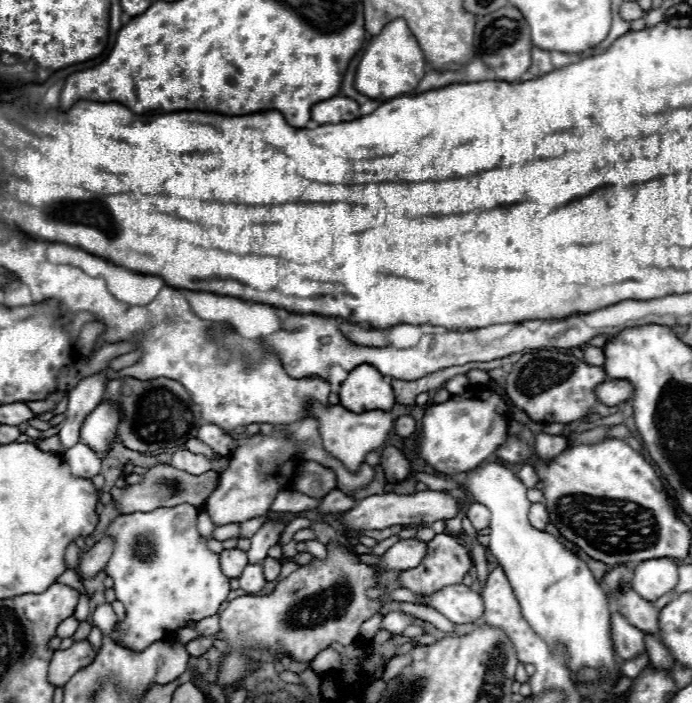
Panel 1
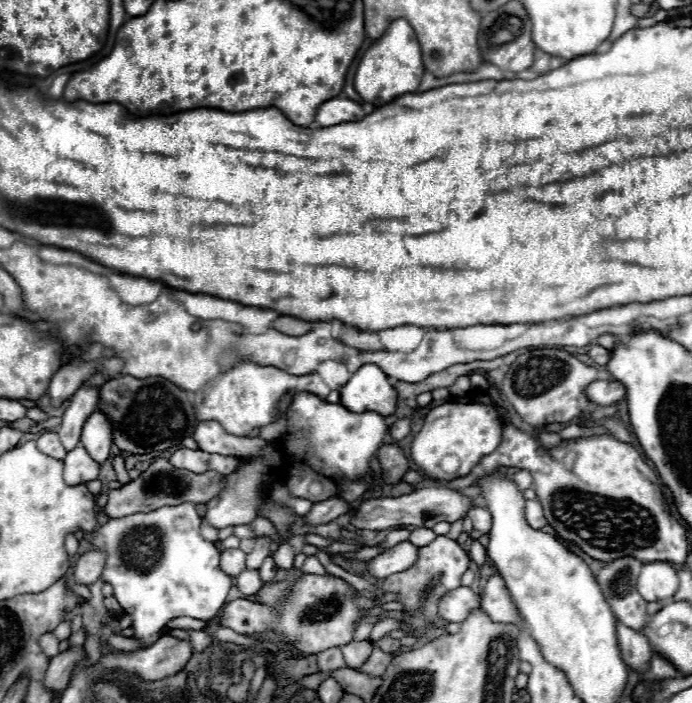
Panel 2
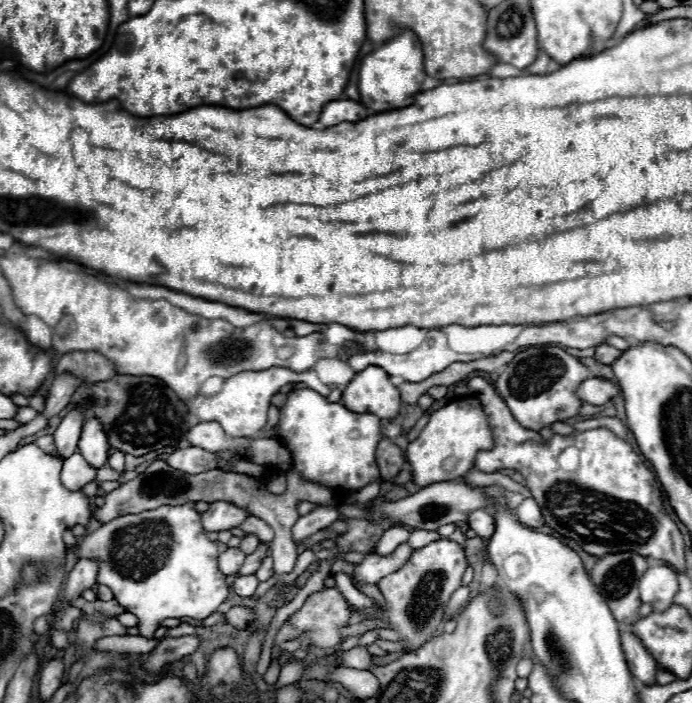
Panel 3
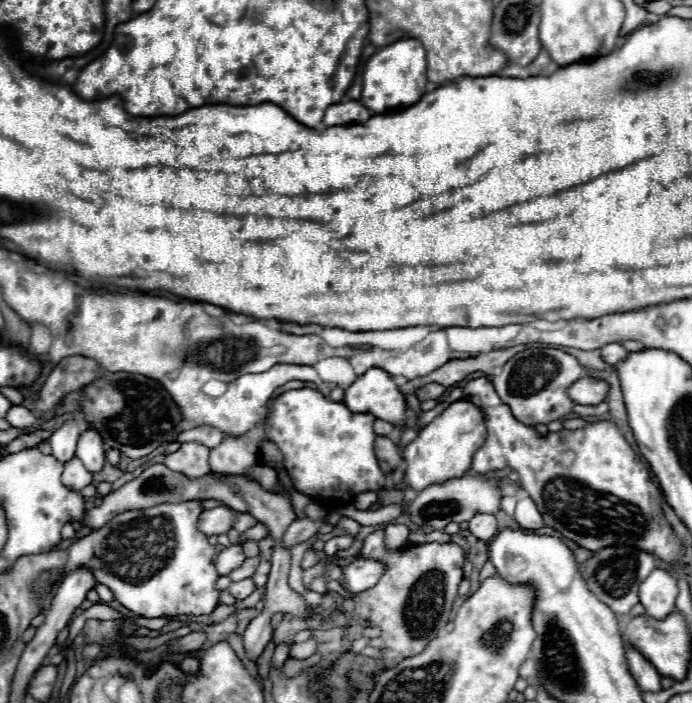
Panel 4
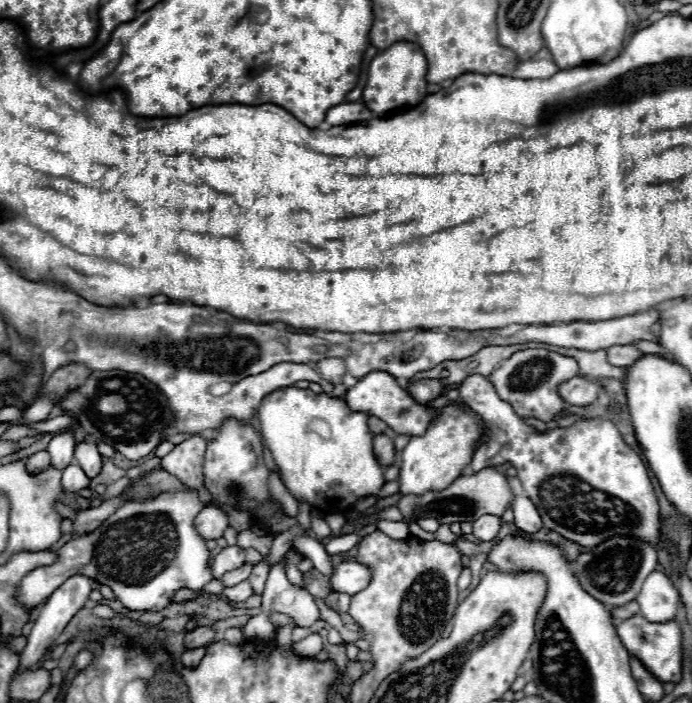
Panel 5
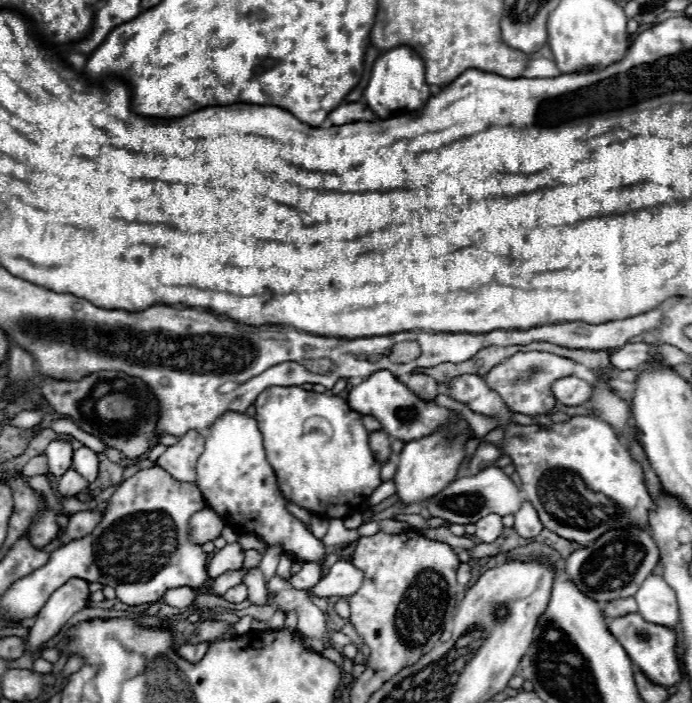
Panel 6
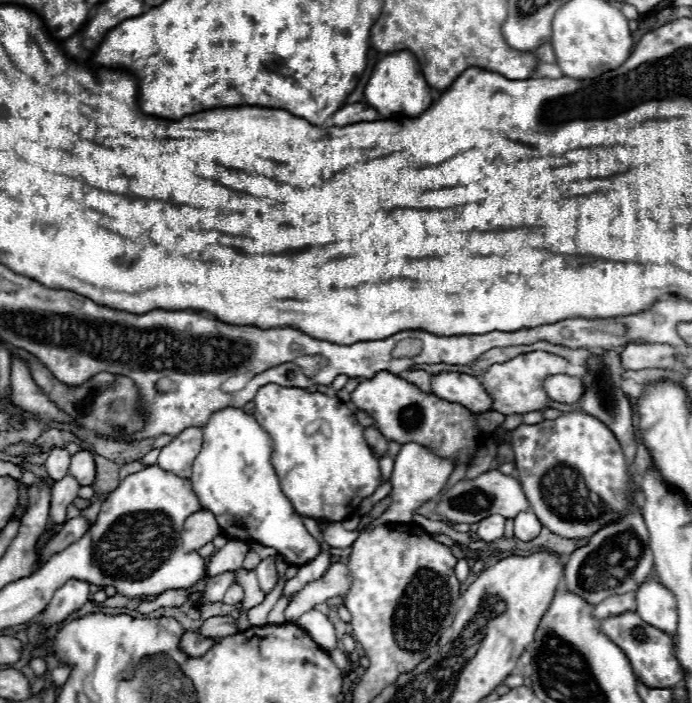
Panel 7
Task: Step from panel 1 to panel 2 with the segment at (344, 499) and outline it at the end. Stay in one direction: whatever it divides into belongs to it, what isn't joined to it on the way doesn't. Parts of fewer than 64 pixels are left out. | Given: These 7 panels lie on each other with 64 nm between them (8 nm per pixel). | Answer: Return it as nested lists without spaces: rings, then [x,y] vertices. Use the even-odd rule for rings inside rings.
[[[332,496],[328,500],[316,502],[312,506],[312,510],[306,514],[306,518],[302,520],[304,526],[316,526],[316,524],[326,524],[342,514],[350,512],[350,504],[346,500],[342,500],[340,496]]]

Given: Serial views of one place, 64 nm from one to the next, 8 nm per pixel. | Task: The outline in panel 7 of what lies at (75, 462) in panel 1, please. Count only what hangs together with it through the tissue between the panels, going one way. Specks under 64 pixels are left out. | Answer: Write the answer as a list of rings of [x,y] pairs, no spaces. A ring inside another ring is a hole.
[[[66,474],[66,478],[54,482],[52,500],[50,500],[50,520],[54,524],[66,522],[66,508],[78,496],[78,490],[80,490],[80,484],[72,474]]]

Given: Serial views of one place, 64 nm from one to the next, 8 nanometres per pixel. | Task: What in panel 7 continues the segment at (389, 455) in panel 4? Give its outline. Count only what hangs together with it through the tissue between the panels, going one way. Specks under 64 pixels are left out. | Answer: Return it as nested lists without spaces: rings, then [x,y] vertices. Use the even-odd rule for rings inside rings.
[[[366,428],[364,430],[364,438],[368,442],[368,446],[372,448],[372,452],[380,458],[388,452],[388,440],[382,436],[382,432],[378,428]]]

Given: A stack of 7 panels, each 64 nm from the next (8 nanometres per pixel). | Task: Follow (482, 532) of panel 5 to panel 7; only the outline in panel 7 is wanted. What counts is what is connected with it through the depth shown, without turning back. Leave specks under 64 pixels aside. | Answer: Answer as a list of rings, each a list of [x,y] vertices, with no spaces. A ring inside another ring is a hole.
[[[492,514],[490,518],[484,518],[482,522],[478,522],[476,534],[484,542],[494,542],[494,540],[502,538],[504,536],[504,516]]]

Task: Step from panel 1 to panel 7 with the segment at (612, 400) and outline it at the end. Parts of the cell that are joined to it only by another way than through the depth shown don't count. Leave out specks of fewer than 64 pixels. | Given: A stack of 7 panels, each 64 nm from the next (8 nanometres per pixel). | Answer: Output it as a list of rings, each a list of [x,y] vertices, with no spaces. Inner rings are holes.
[[[566,374],[550,376],[544,382],[544,390],[550,400],[564,402],[564,404],[576,404],[584,394],[582,380],[574,378],[574,376],[566,376]]]

